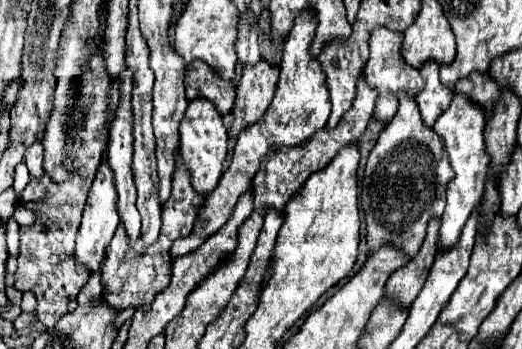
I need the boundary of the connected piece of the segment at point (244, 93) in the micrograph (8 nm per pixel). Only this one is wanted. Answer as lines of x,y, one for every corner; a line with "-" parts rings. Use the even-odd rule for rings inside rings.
263,59
257,65
245,65
241,81
237,83
237,101
235,101
235,123
229,129
229,137
237,141
239,133
263,117
267,105
273,99
279,79
279,69
271,67

